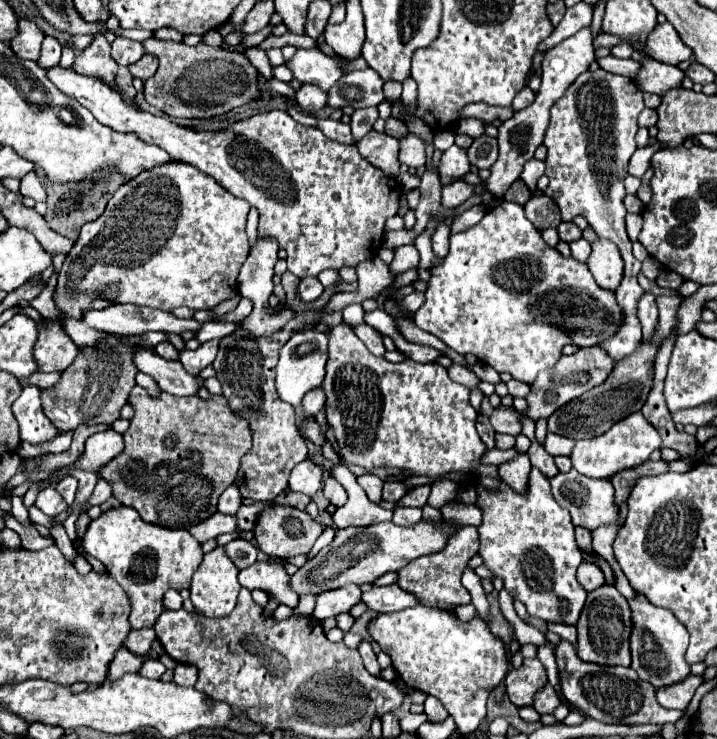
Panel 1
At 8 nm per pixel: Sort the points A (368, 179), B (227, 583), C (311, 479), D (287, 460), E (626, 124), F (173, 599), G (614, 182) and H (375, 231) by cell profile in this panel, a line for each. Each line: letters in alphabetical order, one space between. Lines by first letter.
A H
B
C
D
E G
F

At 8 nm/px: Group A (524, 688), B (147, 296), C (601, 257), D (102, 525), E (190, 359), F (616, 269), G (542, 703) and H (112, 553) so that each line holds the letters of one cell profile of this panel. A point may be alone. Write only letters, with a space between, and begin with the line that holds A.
A
B
C F
D H
E
G

